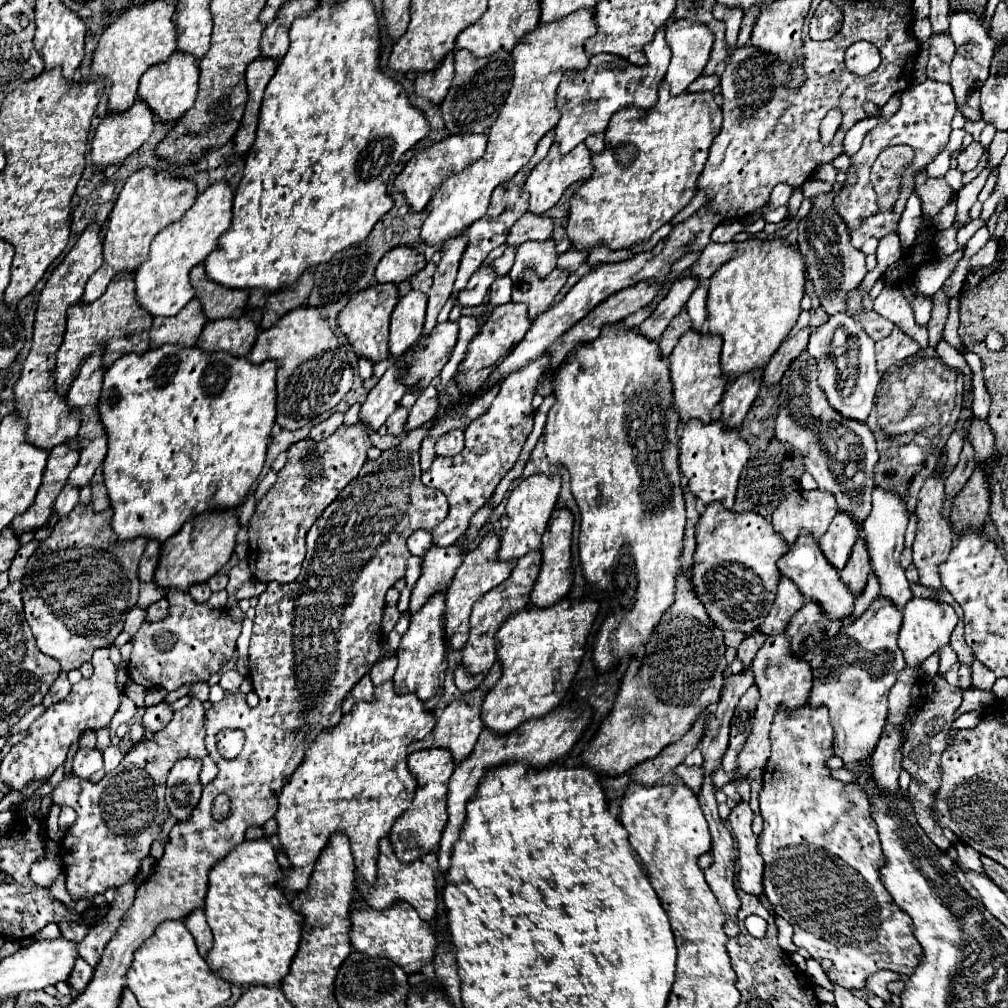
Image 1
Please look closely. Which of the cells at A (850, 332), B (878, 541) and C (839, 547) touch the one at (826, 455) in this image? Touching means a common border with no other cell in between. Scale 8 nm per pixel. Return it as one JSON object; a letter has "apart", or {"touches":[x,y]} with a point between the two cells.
{"A":{"touches":[825,393]},"B":{"touches":[870,508]},"C":{"touches":[851,517]}}

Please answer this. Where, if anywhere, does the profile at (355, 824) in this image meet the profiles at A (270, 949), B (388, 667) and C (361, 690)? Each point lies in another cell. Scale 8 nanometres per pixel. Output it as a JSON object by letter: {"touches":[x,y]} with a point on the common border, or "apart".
{"A":{"touches":[278,883]},"B":{"touches":[383,682]},"C":{"touches":[361,700]}}

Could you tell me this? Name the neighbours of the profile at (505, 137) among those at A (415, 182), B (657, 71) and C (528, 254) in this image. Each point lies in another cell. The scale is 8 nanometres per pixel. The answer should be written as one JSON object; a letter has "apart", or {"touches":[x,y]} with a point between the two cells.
{"A":{"touches":[459,170]},"B":{"touches":[558,89]},"C":"apart"}

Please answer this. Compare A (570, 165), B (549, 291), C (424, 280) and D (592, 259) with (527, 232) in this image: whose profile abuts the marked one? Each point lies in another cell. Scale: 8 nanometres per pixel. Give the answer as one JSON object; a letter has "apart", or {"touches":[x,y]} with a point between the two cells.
{"A":{"touches":[535,214]},"B":"apart","C":"apart","D":"apart"}

